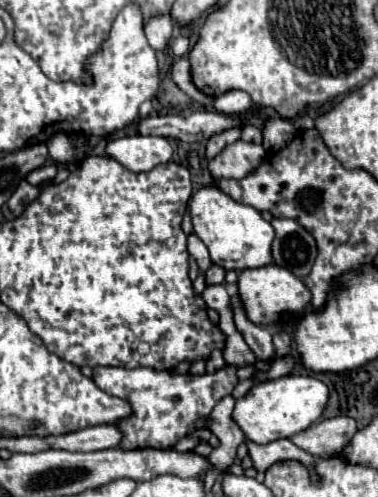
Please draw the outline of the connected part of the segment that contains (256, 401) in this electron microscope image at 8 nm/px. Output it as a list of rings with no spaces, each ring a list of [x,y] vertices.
[[[282,376],[278,380],[268,380],[254,384],[250,392],[236,400],[232,420],[240,426],[244,436],[256,444],[270,444],[278,438],[290,438],[296,432],[306,430],[312,422],[322,416],[328,402],[328,386],[314,376]]]

